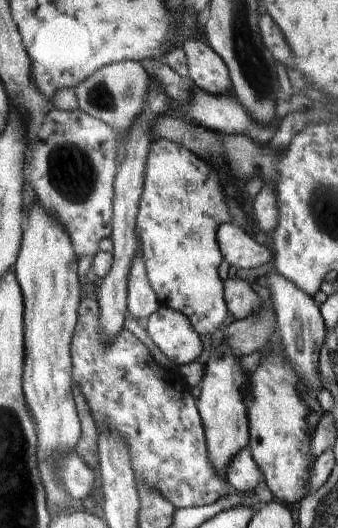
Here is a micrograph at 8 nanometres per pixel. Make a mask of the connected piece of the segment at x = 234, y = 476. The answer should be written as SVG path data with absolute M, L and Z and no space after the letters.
M249 447L242 450L230 462L230 466L225 470L225 477L229 486L238 492L253 493L254 488L259 484L261 471L259 466L255 464L255 460L249 452Z

